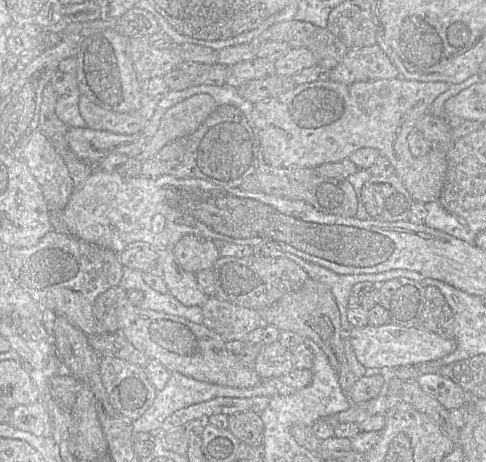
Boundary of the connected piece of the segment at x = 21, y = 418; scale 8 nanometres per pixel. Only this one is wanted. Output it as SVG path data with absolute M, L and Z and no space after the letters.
M42 401L13 408L10 415L10 425L37 437L52 437L51 420Z

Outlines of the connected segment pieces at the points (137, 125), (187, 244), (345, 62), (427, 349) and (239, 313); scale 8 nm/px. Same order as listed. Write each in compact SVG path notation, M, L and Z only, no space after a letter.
M143 83L143 98L141 100L141 106L139 109L126 112L126 113L116 113L112 111L107 111L93 102L91 102L86 96L80 95L78 107L79 112L83 119L85 120L87 127L93 130L108 131L115 134L131 135L138 132L142 132L146 127L147 123L150 121L155 109L158 106L159 101L148 96L144 93L144 83Z
M195 234L183 236L174 245L172 252L181 267L194 274L204 269L212 269L221 257L214 240Z
M378 45L348 50L329 80L344 84L400 77L400 72Z
M392 323L379 327L367 325L351 328L347 339L358 362L370 373L390 374L403 367L439 360L456 349L454 339L445 339L418 327L407 328Z
M209 296L202 306L203 324L226 342L243 340L247 334L263 326L258 311Z

